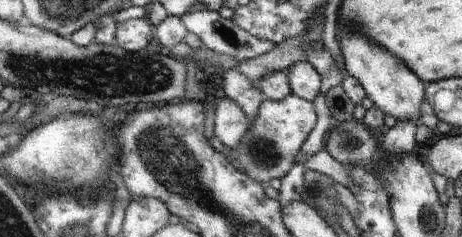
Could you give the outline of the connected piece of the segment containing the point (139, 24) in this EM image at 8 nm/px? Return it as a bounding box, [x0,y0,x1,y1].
[116,18,155,53]

